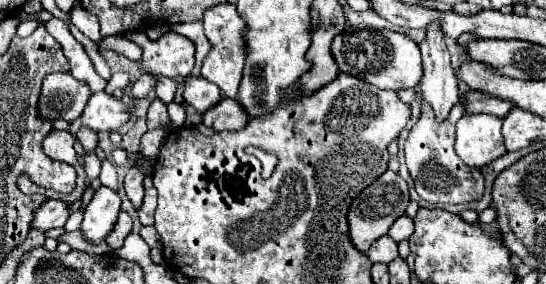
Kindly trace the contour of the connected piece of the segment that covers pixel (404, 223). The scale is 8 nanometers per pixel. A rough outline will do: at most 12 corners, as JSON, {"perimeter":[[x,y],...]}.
{"perimeter":[[397,218],[389,228],[395,242],[403,242],[413,234],[413,220]]}

